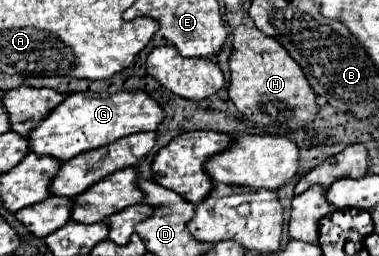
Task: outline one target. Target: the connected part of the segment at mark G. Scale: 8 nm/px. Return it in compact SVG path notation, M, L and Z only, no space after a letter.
M119 91L119 93L69 93L61 105L57 105L39 127L29 135L29 147L37 155L53 155L61 161L69 161L79 153L109 145L117 139L139 131L155 131L165 119L163 107L145 91Z

